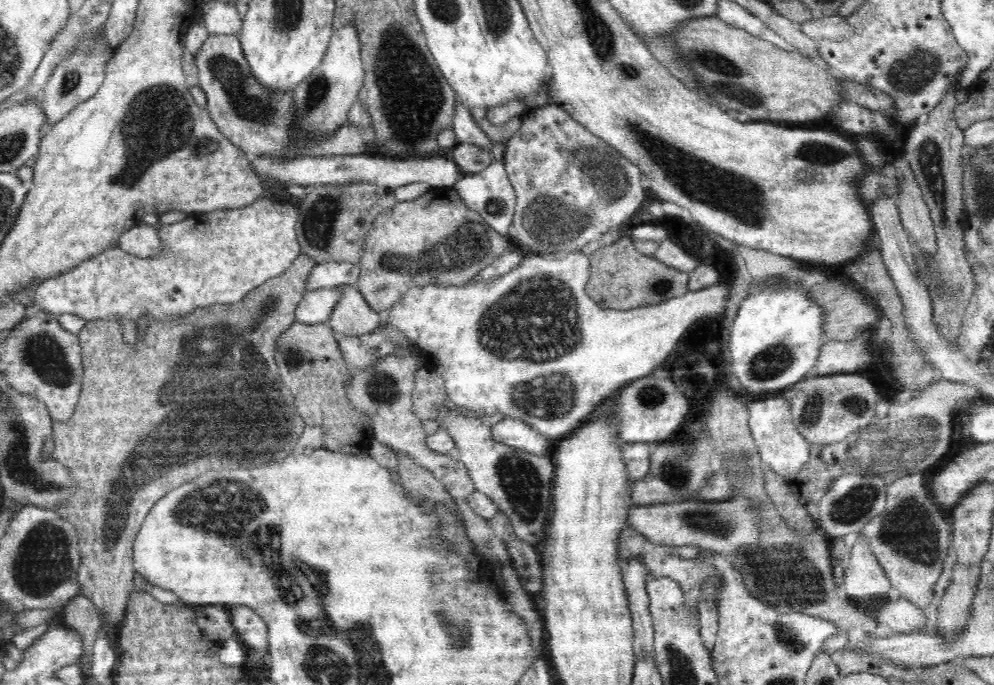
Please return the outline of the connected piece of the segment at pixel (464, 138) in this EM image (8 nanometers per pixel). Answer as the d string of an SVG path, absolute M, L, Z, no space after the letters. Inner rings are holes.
M459 100L454 108L453 130L458 143L470 143L492 153L493 140L488 138L480 124L472 117L470 109Z

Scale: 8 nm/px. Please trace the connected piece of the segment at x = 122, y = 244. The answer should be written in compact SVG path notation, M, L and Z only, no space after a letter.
M142 224L126 230L119 238L119 247L136 257L155 257L162 248L157 226L152 224Z

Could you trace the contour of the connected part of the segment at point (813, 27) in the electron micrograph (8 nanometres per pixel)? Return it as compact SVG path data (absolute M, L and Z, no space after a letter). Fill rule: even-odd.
M834 15L824 16L824 18L812 18L808 22L800 23L802 31L813 41L822 40L844 40L852 36L852 25L846 21L845 16Z

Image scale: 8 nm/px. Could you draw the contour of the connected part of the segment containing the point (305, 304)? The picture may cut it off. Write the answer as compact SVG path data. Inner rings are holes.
M322 288L305 293L295 311L295 320L306 325L327 322L340 298L342 290L338 288Z

